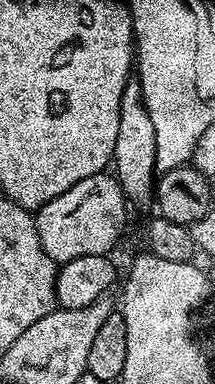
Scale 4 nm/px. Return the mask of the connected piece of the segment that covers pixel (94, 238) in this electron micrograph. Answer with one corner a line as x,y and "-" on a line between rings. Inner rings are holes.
111,174
86,177
35,212
40,247
58,265
66,264
74,257
108,255
124,231
127,209
122,189

